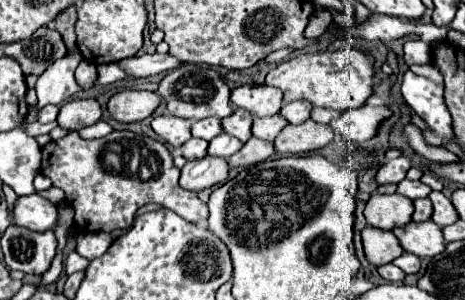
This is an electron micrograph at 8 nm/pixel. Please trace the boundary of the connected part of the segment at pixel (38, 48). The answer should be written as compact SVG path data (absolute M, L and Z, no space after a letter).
M40 27L34 31L34 35L26 41L22 41L22 55L16 59L24 73L40 75L54 59L62 57L66 53L66 45L62 35L48 27Z

